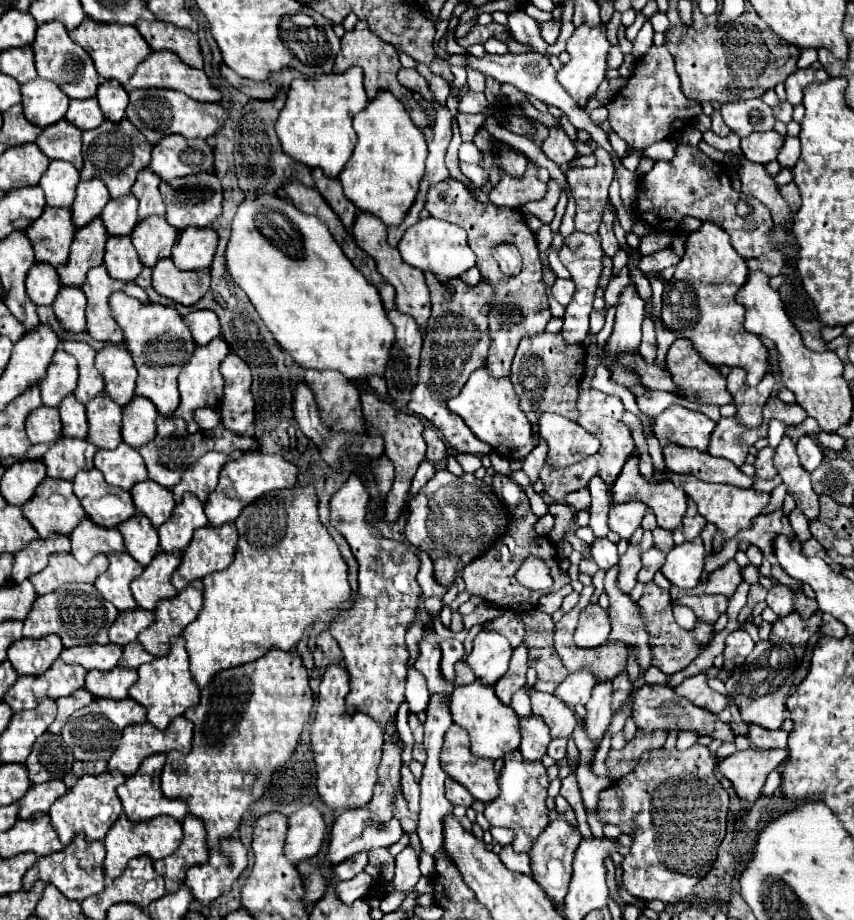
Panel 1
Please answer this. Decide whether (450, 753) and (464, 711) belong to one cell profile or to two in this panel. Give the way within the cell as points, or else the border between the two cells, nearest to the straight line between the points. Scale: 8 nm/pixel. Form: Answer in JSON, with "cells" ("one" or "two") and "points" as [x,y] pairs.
{"cells":"two","points":[[454,723],[467,731],[470,749],[474,757],[488,758],[494,761]]}

